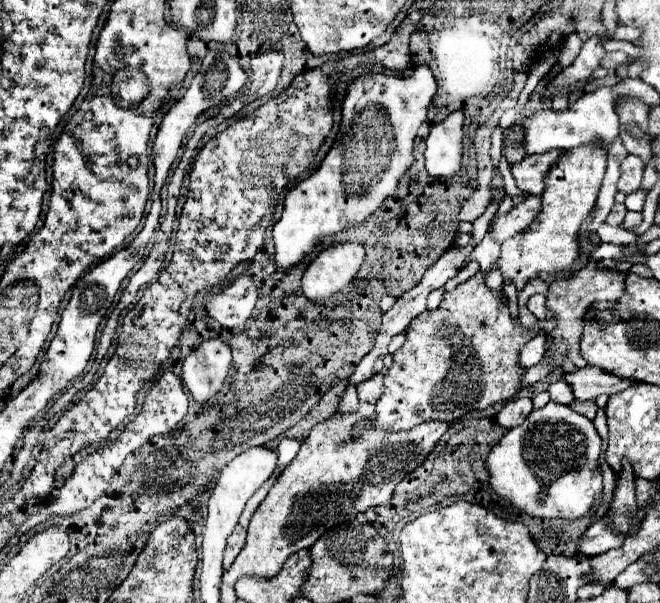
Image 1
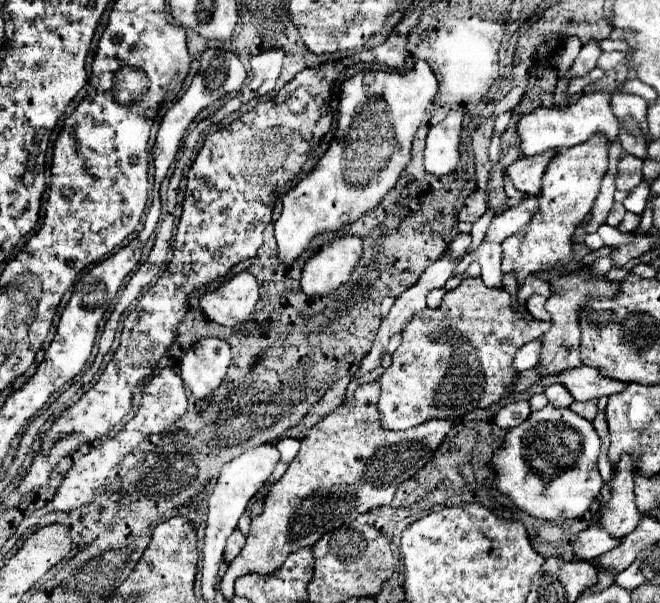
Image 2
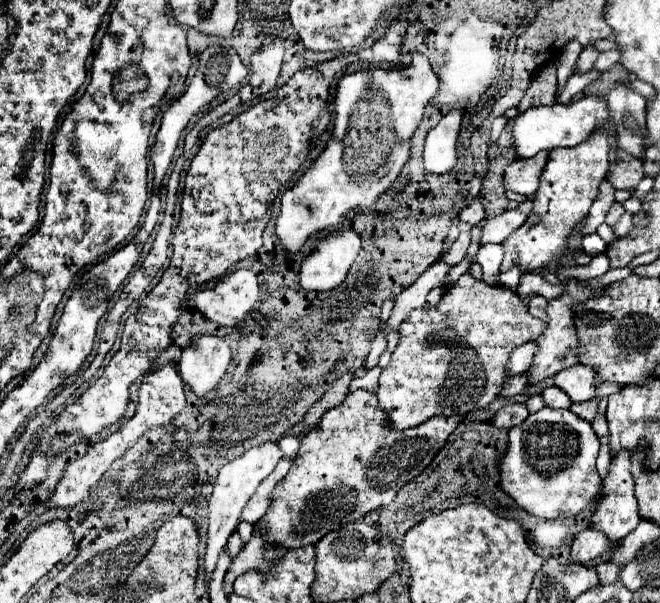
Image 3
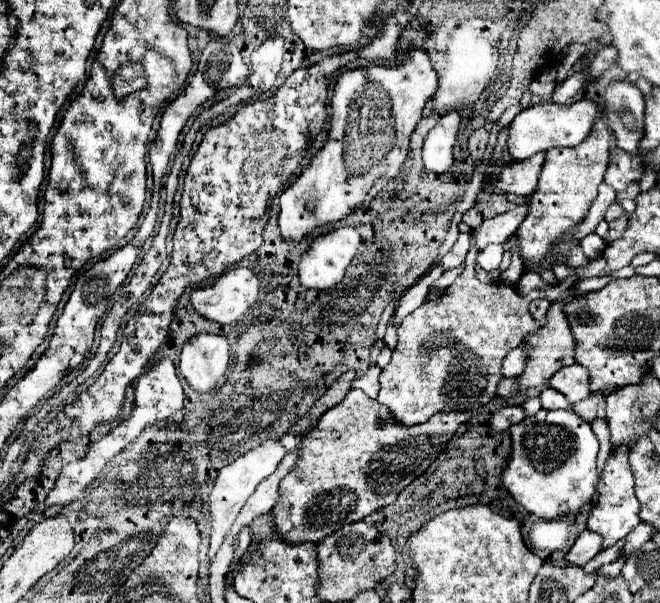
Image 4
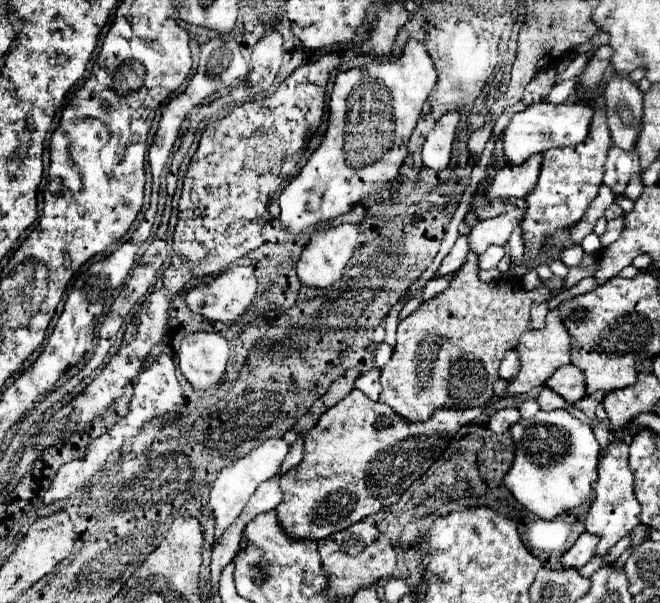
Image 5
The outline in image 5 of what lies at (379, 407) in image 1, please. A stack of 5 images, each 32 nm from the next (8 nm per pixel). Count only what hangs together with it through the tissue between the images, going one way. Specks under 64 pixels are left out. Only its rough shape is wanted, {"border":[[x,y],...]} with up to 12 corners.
{"border":[[552,276],[452,284],[398,324],[380,402],[406,422],[488,404]]}

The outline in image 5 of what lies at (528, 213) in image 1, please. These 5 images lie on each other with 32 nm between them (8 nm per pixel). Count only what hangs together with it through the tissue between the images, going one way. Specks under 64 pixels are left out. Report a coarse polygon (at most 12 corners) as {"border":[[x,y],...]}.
{"border":[[514,208],[482,220],[468,234],[470,250],[482,254],[490,244],[504,246],[526,210]]}

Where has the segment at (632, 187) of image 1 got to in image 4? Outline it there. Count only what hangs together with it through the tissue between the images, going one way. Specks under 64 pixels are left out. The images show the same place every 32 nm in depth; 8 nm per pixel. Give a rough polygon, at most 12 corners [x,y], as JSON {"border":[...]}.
{"border":[[620,148],[610,152],[604,182],[626,190],[644,174],[642,158]]}

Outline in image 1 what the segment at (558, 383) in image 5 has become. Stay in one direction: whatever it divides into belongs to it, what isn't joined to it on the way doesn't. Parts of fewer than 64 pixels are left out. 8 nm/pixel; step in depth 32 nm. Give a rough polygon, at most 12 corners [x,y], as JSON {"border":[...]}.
{"border":[[596,366],[564,374],[578,400],[612,396],[638,384]]}

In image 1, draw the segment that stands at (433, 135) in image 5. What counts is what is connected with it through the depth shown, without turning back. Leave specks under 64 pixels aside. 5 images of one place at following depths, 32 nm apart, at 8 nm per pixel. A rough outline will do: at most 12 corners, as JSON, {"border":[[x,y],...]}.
{"border":[[464,112],[434,124],[426,170],[450,178],[462,168]]}

